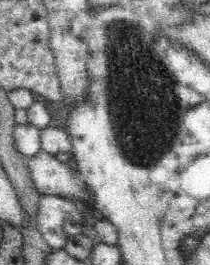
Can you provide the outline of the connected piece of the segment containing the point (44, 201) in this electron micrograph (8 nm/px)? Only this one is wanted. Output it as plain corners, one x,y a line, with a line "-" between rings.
40,195
37,213
38,230
51,249
64,249
71,236
82,233
86,221
70,199
56,195

